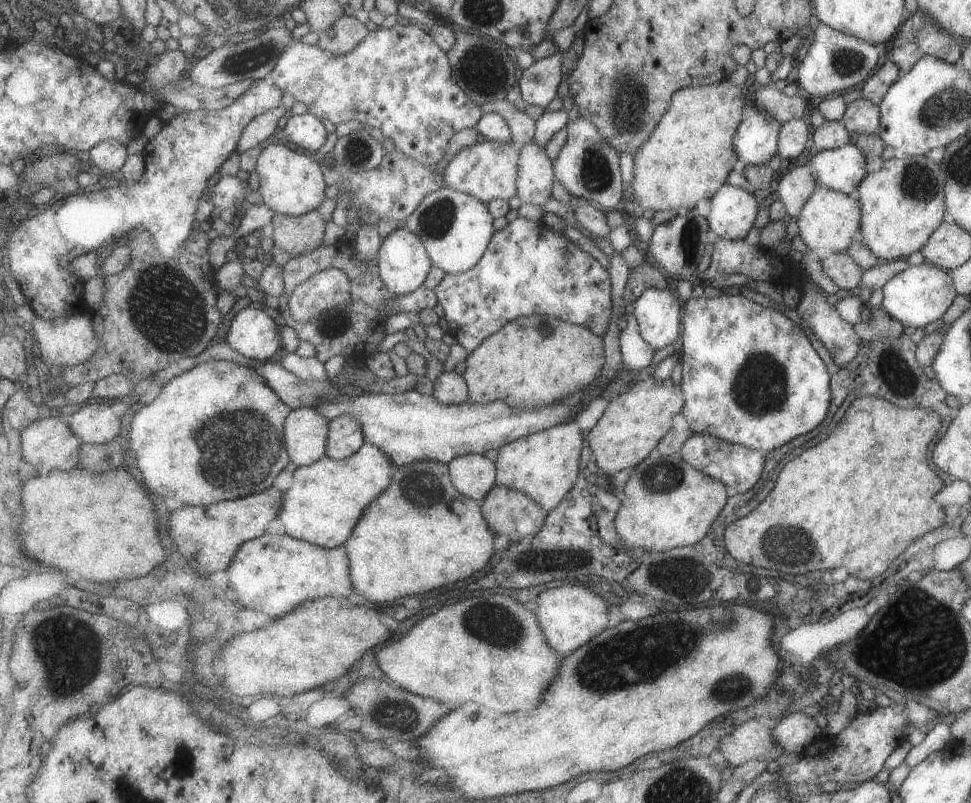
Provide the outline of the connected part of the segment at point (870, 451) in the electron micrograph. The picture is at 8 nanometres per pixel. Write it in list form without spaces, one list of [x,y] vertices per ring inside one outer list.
[[[862,396],[853,400],[841,422],[819,444],[789,460],[765,500],[743,518],[725,526],[725,550],[739,562],[783,574],[805,574],[819,568],[845,568],[857,578],[875,578],[916,538],[939,528],[946,519],[933,500],[943,481],[927,464],[927,446],[939,430],[938,414],[919,407],[897,408],[886,400]]]

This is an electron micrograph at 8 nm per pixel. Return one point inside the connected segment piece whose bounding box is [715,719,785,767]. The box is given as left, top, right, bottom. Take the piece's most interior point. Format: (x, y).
(749, 741)

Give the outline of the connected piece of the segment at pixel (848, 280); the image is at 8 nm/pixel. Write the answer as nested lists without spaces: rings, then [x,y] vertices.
[[[845,252],[830,253],[820,262],[825,274],[837,288],[857,290],[863,271]]]

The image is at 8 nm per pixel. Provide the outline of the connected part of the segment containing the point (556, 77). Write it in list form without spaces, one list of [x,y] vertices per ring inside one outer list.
[[[558,51],[550,57],[538,59],[533,66],[524,70],[518,84],[528,104],[547,109],[557,98],[563,82],[563,62],[565,51]]]

